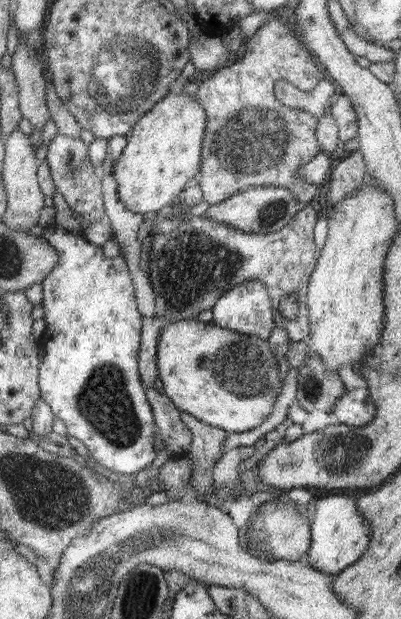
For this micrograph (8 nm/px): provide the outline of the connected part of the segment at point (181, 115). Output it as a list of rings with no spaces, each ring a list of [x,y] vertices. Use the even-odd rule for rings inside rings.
[[[169,92],[135,123],[134,129],[127,136],[126,147],[116,160],[112,171],[116,180],[118,201],[122,202],[127,210],[147,215],[155,214],[165,206],[174,206],[177,195],[186,186],[194,183],[200,172],[206,120],[207,115],[195,95]]]

